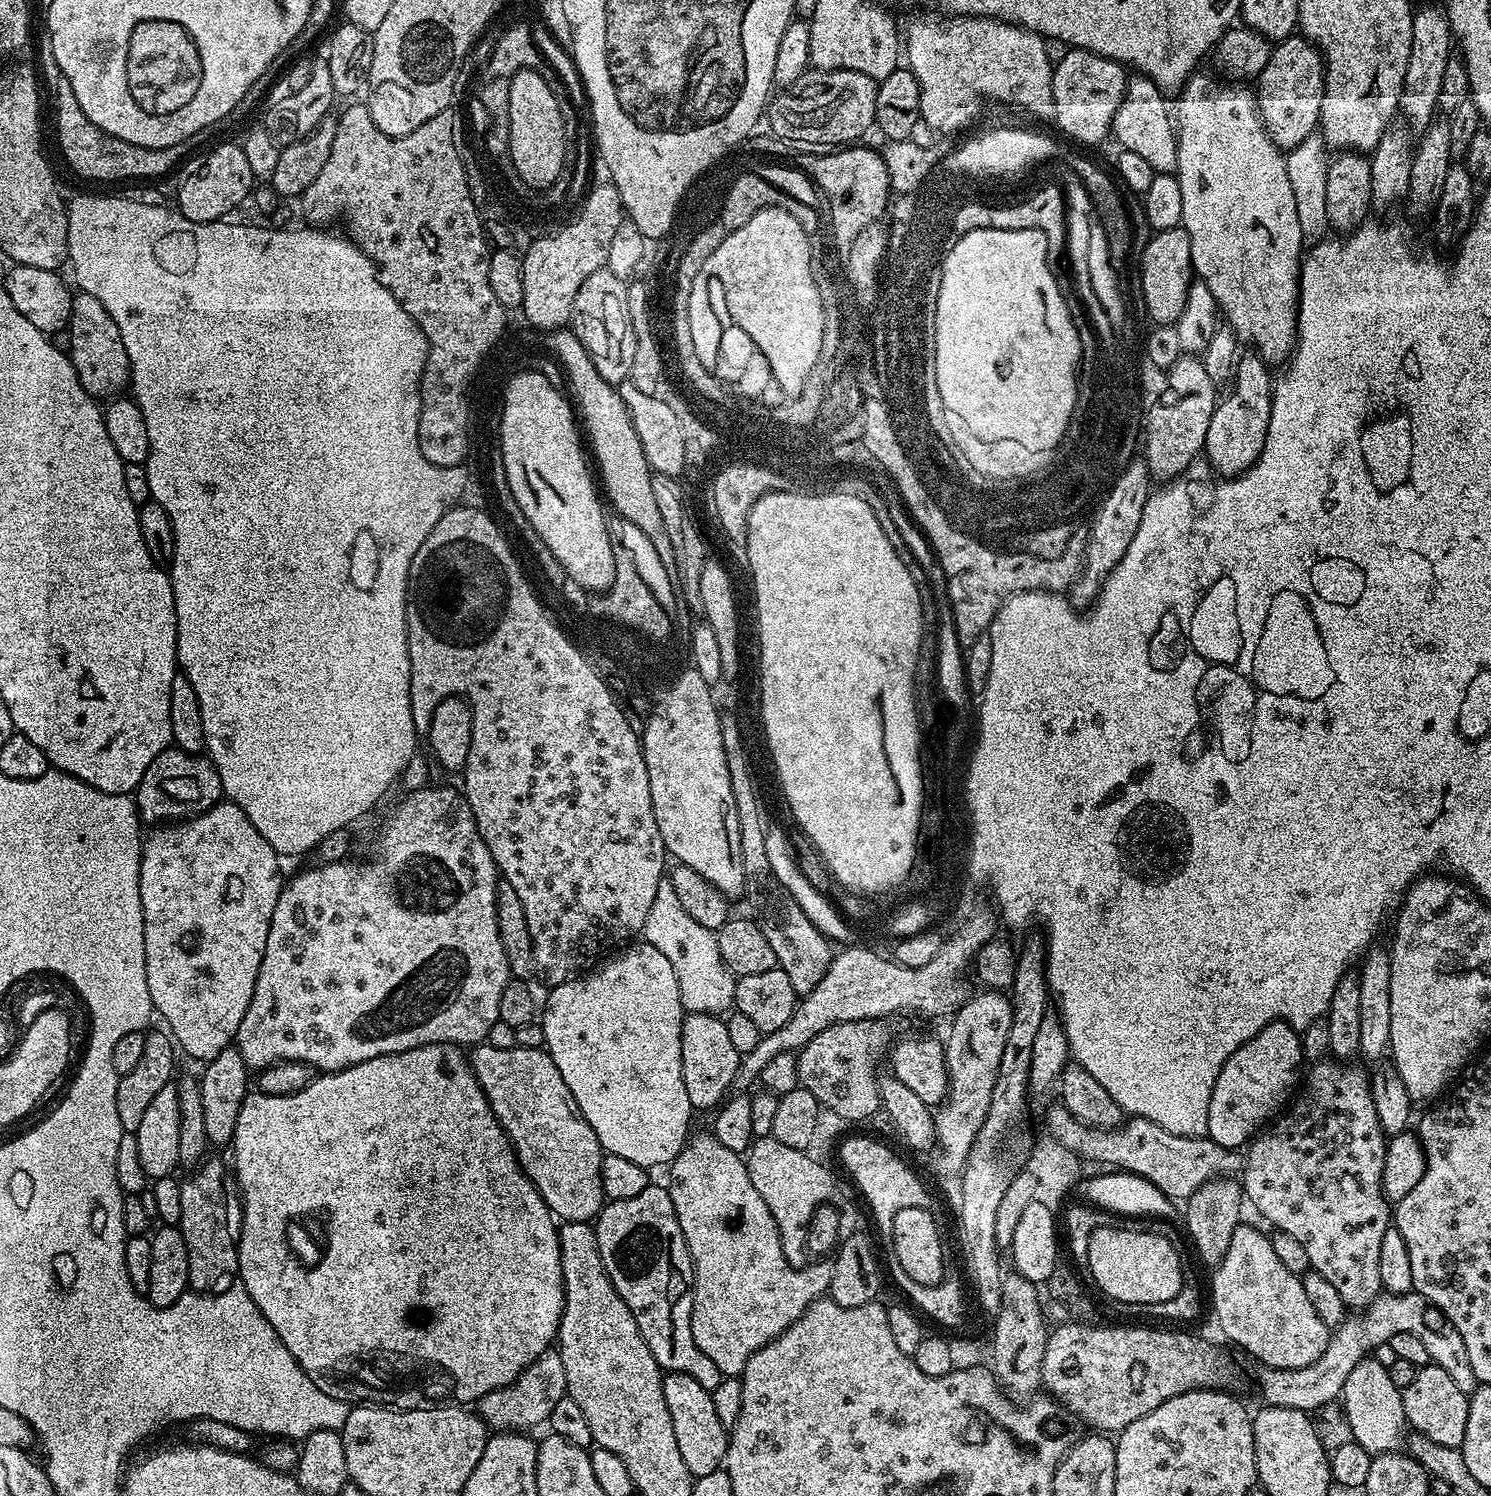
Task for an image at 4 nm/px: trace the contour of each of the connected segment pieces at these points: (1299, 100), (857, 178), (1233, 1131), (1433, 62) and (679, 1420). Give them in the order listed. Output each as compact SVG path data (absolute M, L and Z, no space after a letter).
M1293 34L1279 41L1273 47L1270 58L1255 81L1256 106L1260 110L1260 120L1268 131L1268 136L1282 150L1291 150L1317 131L1324 97L1324 61L1319 49L1305 40L1303 35Z
M844 146L839 150L828 150L824 154L828 160L812 160L815 151L808 150L804 154L808 160L799 167L803 175L812 176L812 180L824 191L828 199L828 208L832 211L832 232L836 235L834 248L843 249L846 257L846 244L852 244L862 230L868 226L868 236L860 236L862 240L870 240L868 244L858 242L858 246L850 246L850 257L854 262L873 262L888 247L889 229L885 224L885 216L890 208L890 178L884 165L883 155L872 148L856 148L860 146Z
M1283 1020L1267 1024L1222 1066L1222 1074L1218 1074L1210 1094L1207 1139L1223 1148L1243 1149L1293 1099L1302 1080L1303 1062L1299 1031Z
M1439 6L1420 7L1413 13L1411 24L1411 46L1410 59L1407 62L1407 70L1404 75L1404 92L1400 99L1400 114L1404 116L1405 125L1416 134L1422 134L1432 123L1436 114L1438 92L1441 90L1443 71L1446 70L1446 63L1449 61L1454 48L1454 37L1449 26L1448 16Z
M669 1372L664 1377L662 1394L666 1394L670 1422L674 1422L674 1438L678 1438L678 1450L682 1454L682 1462L686 1462L686 1470L690 1470L690 1474L695 1478L721 1468L728 1452L730 1432L722 1426L714 1410L711 1391L698 1386L698 1382L690 1378L690 1374Z

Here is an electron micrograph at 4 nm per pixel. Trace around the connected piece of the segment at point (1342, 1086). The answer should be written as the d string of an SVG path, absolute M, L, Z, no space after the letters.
M1325 1058L1315 1061L1315 1063L1309 1067L1312 1068L1309 1072L1307 1069L1306 1075L1302 1080L1302 1087L1299 1089L1295 1099L1287 1105L1286 1111L1283 1114L1277 1115L1275 1119L1247 1145L1246 1155L1242 1160L1242 1189L1247 1203L1249 1205L1252 1203L1253 1206L1273 1224L1271 1227L1275 1229L1275 1231L1290 1234L1306 1249L1306 1258L1308 1259L1311 1271L1317 1272L1322 1278L1326 1278L1326 1280L1338 1290L1345 1306L1352 1310L1363 1310L1367 1308L1368 1303L1370 1303L1375 1296L1381 1295L1382 1292L1380 1287L1378 1258L1382 1252L1382 1237L1393 1223L1394 1212L1390 1207L1388 1197L1384 1194L1384 1159L1386 1158L1388 1145L1386 1143L1386 1134L1378 1122L1378 1110L1374 1110L1372 1082L1367 1071L1363 1072L1362 1069L1355 1068L1354 1065L1355 1063L1352 1062L1341 1062L1335 1058Z

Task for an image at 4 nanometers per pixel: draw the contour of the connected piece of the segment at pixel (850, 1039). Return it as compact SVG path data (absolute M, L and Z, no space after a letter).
M841 1020L834 1026L822 1030L810 1042L806 1042L804 1048L800 1049L796 1056L796 1069L798 1070L799 1087L810 1090L821 1106L827 1111L836 1113L847 1122L853 1120L864 1120L874 1115L881 1109L882 1103L879 1092L879 1081L876 1076L876 1063L880 1055L887 1053L890 1048L888 1032L877 1020Z

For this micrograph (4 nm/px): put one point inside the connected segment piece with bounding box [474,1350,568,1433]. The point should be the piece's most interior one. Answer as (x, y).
(526, 1403)

